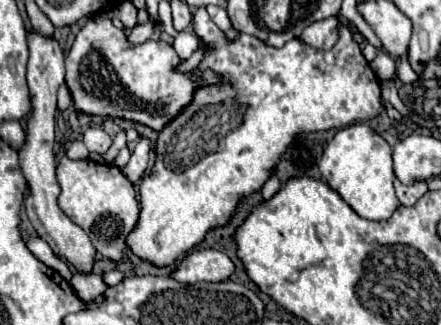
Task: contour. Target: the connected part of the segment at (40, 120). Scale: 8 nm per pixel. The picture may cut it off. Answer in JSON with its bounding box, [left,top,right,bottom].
[19,32,95,272]

